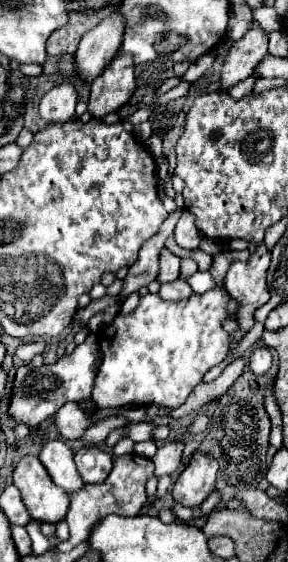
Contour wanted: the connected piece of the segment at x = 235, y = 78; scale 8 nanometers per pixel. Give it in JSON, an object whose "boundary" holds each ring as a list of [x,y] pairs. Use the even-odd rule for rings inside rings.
{"boundary":[[[253,20],[243,38],[235,40],[227,54],[221,74],[221,86],[231,88],[237,82],[251,76],[253,64],[259,64],[265,54],[267,54],[267,34],[259,26],[259,22]]]}

